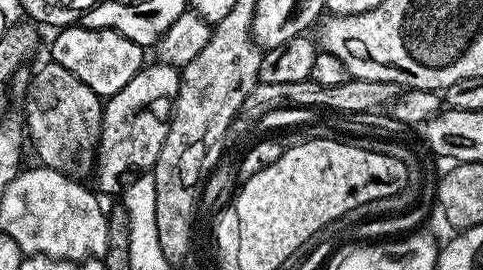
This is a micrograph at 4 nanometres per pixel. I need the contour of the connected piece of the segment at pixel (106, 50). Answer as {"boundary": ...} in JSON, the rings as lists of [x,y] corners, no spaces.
{"boundary":[[[65,26],[60,31],[53,40],[52,63],[63,66],[63,70],[71,70],[79,82],[91,86],[96,96],[108,98],[123,90],[123,86],[127,86],[127,82],[131,82],[143,67],[143,50],[110,28]]]}

